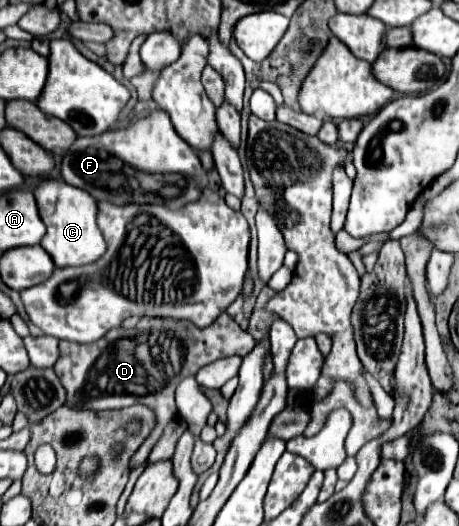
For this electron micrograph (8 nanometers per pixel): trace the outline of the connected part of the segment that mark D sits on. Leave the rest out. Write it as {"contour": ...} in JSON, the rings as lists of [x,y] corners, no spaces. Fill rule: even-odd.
{"contour":[[[221,312],[217,320],[207,326],[199,328],[193,322],[187,320],[173,320],[173,318],[141,318],[135,328],[125,330],[123,326],[109,330],[101,340],[93,344],[75,344],[75,342],[59,342],[59,360],[55,364],[55,372],[61,380],[61,384],[67,390],[67,406],[71,408],[87,408],[87,410],[115,410],[125,408],[133,404],[143,404],[155,412],[155,426],[153,432],[147,436],[147,440],[141,444],[141,448],[135,452],[135,458],[131,458],[131,468],[145,462],[151,448],[159,440],[165,424],[177,414],[175,406],[175,388],[177,384],[187,378],[195,376],[199,368],[221,360],[229,356],[247,356],[253,350],[255,342],[253,338],[237,324],[227,312]]]}

